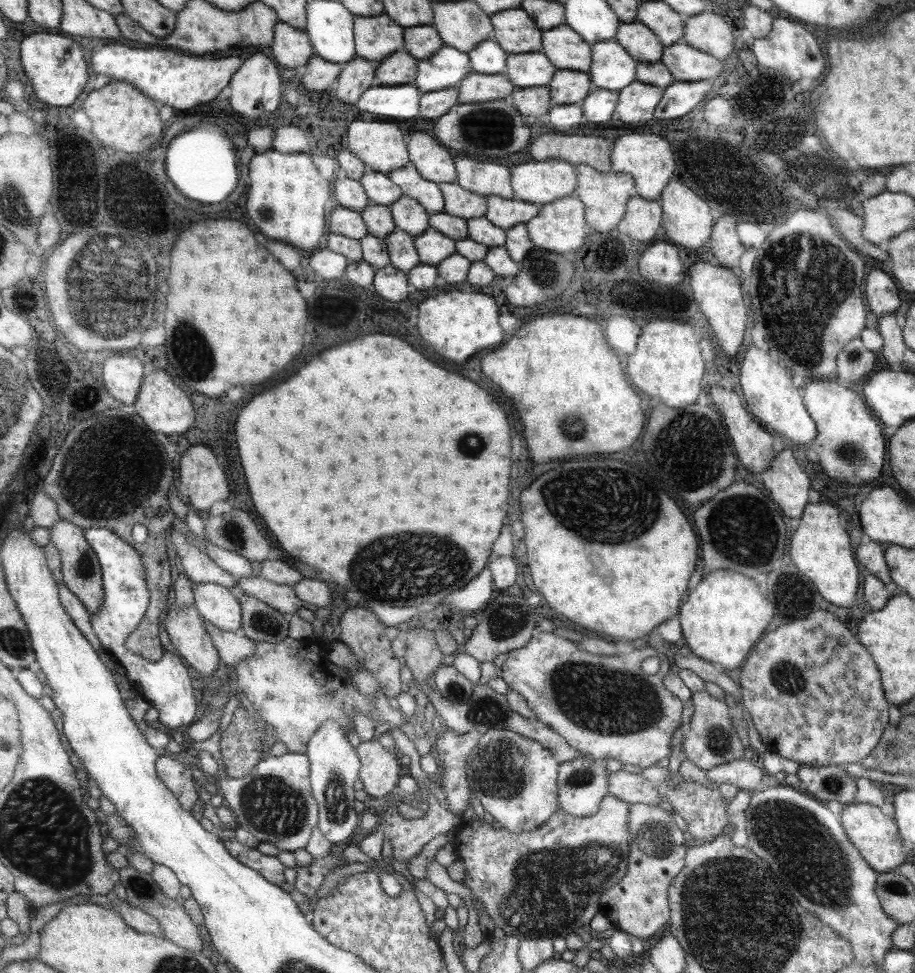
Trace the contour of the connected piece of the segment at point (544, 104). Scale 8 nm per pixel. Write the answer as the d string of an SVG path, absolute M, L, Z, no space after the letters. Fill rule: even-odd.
M547 87L514 88L515 92L509 96L515 108L524 116L545 118L547 110L551 108L551 100Z

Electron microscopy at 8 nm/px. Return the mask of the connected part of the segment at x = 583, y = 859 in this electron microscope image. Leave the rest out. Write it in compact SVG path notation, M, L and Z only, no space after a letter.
M613 795L602 800L593 816L579 818L558 809L540 827L529 832L515 833L503 827L493 829L488 819L479 821L469 815L456 826L451 846L455 846L457 860L464 864L466 875L462 883L469 887L476 910L476 902L480 900L483 912L496 928L517 941L527 938L553 940L564 938L577 928L587 928L593 916L602 912L602 894L626 874L630 854L629 816L629 804Z

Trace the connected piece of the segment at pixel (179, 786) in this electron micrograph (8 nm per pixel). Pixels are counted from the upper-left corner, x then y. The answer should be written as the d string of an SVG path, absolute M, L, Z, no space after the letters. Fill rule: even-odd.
M163 755L158 760L158 777L181 800L182 807L189 812L198 809L199 794L195 790L193 772L187 768L184 762L167 758Z

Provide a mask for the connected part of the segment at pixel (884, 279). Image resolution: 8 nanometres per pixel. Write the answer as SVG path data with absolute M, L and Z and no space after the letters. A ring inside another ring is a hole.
M872 268L871 272L867 273L866 296L867 308L870 308L875 316L893 313L899 306L895 282L884 268Z

